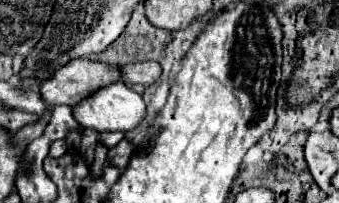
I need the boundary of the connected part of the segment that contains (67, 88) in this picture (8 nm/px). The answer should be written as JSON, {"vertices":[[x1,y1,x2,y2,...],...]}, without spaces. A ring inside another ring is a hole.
{"vertices":[[71,60,71,64,65,64,59,72,55,72,55,78,47,80,41,88,41,96,47,106,77,106,81,100,93,96,97,90,119,82,121,80,121,68,105,62,93,62,93,60]]}

